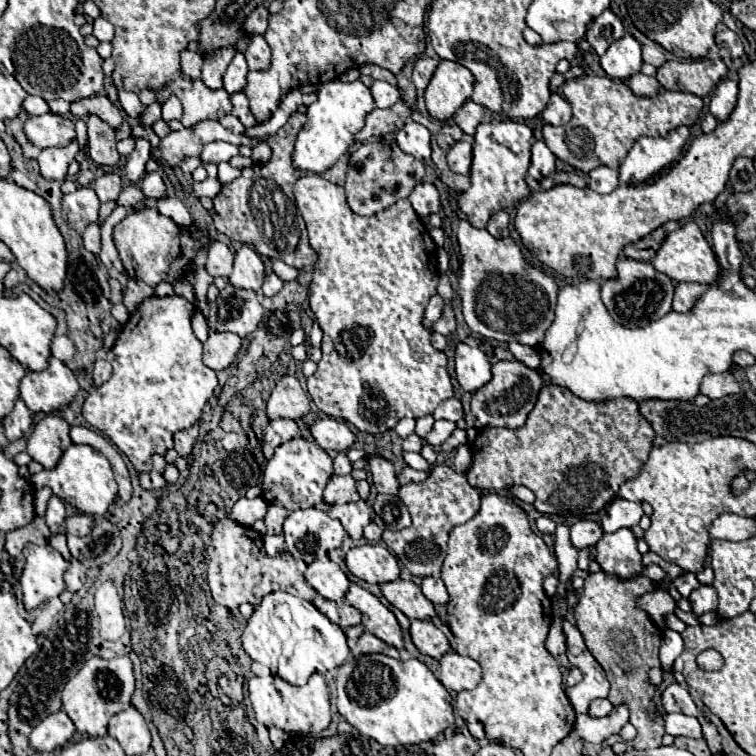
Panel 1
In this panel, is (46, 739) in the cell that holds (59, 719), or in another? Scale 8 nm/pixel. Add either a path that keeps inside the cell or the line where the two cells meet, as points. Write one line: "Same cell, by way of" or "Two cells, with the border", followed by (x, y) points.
Same cell, by way of (54, 731)

